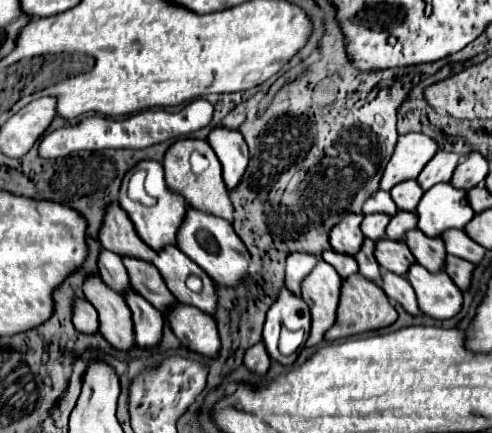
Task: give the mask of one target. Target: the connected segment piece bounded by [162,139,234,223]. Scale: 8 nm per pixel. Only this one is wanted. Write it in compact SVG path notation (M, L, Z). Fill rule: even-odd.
M180 139L180 141L176 141L168 149L162 165L164 165L164 177L166 177L168 189L172 193L182 195L190 207L194 207L194 209L198 209L202 213L218 215L218 217L222 217L222 219L226 219L230 223L234 221L234 205L230 201L228 189L226 189L224 179L222 179L222 165L220 165L220 161L218 161L218 157L216 157L216 153L214 153L214 149L210 147L208 141L200 141L200 139ZM190 151L202 151L202 155L210 161L208 171L204 171L202 175L194 175L190 171L190 163L188 163Z

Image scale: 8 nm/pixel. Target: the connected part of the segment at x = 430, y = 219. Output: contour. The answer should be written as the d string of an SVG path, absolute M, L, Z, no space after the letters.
M450 183L434 185L430 191L426 191L424 197L420 199L420 205L416 211L420 217L418 227L430 237L440 237L446 229L464 229L470 223L470 219L474 217L474 211L470 209L470 203L466 201L466 191L454 189Z

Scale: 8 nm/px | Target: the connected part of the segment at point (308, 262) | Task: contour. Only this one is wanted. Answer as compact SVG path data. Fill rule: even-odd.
M290 253L288 263L286 263L286 281L284 281L286 289L290 289L290 293L300 295L300 283L314 269L316 261L318 259L308 253Z

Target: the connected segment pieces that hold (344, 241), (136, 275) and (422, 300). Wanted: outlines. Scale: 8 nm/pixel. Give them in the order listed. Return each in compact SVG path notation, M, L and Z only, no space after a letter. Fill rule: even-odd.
M346 215L332 231L330 231L330 245L338 253L354 255L362 247L364 235L360 231L362 215Z
M124 257L122 263L128 269L132 289L138 291L140 297L146 297L146 301L150 301L150 305L154 305L160 313L166 315L166 305L170 305L170 301L176 301L176 299L164 285L158 269L150 263L130 259L130 257Z
M416 263L408 271L408 281L416 291L418 305L424 315L434 319L450 319L460 313L464 303L462 291L444 271L428 273L422 265Z

